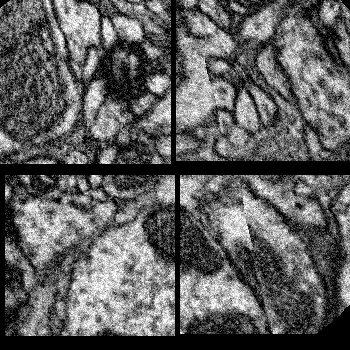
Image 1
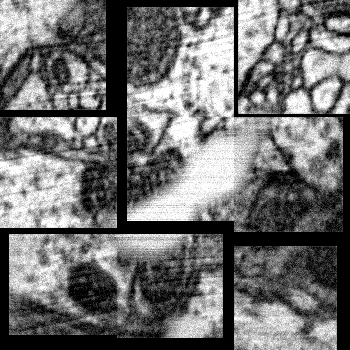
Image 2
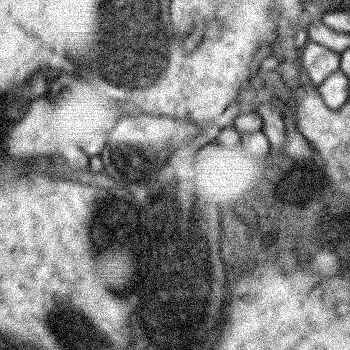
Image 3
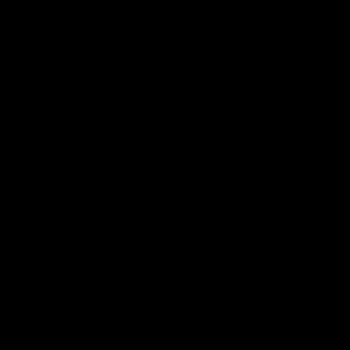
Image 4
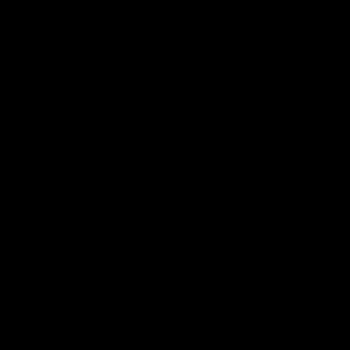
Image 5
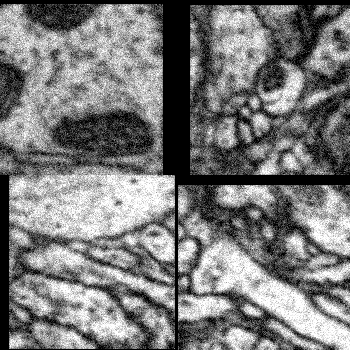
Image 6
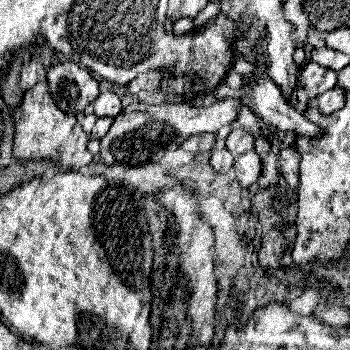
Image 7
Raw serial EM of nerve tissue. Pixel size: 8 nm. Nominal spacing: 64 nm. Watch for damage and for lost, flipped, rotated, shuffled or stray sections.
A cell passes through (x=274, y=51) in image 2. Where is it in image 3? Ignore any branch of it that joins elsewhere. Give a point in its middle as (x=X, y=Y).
(x=266, y=51)

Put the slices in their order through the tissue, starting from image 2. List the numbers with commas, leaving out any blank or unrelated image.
2, 3, 7, 1, 6

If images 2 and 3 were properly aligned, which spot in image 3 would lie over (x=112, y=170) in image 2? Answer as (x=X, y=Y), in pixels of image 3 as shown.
(x=119, y=196)

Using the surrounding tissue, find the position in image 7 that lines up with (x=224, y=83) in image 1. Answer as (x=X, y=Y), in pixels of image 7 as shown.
(x=249, y=141)

